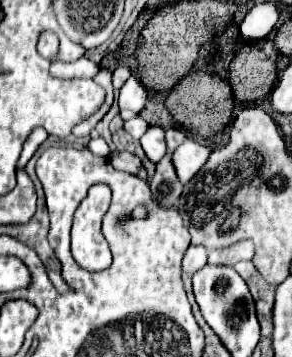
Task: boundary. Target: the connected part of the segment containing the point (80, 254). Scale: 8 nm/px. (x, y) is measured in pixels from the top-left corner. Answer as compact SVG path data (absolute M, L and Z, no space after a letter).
M93 185L73 216L71 254L81 267L89 271L107 269L111 265L111 251L101 233L101 221L107 213L107 207L109 187Z

